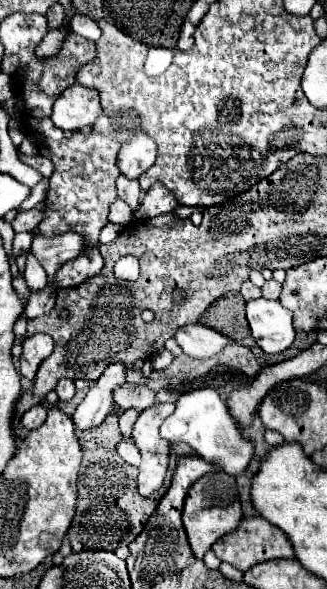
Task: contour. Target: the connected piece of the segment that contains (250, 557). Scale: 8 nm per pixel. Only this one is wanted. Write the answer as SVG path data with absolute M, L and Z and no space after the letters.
M252 516L252 518L244 518L242 524L222 536L214 546L212 550L216 552L216 556L222 560L222 562L228 562L232 564L234 568L246 572L248 568L252 568L254 564L260 564L260 562L266 562L266 560L276 560L276 558L294 558L294 548L290 546L290 540L286 538L286 534L282 534L282 530L278 530L276 526L272 526L270 522L266 522L262 516Z

